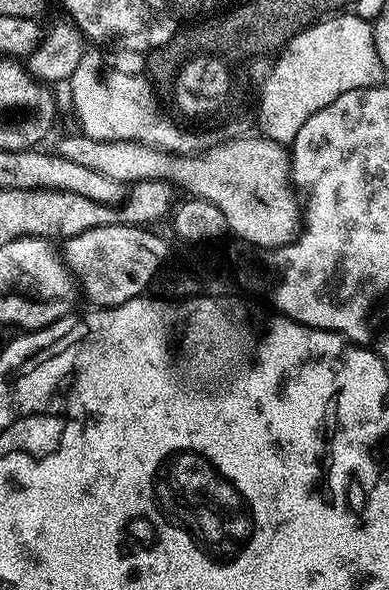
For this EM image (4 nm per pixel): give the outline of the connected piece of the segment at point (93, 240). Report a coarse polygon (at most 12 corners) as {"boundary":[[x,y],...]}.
{"boundary":[[146,226],[88,228],[60,258],[98,308],[143,297],[166,242]]}

